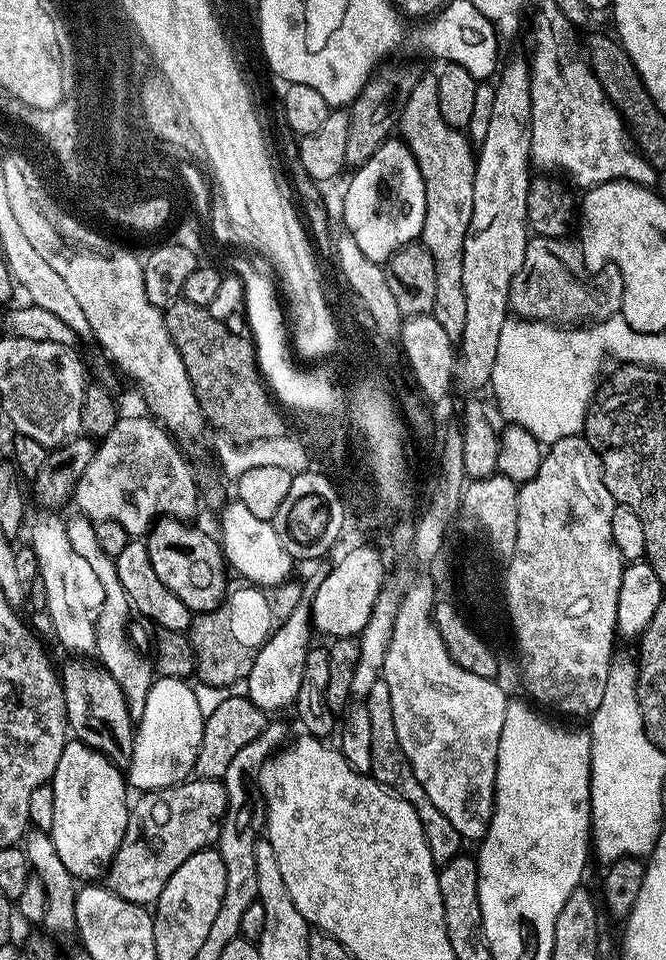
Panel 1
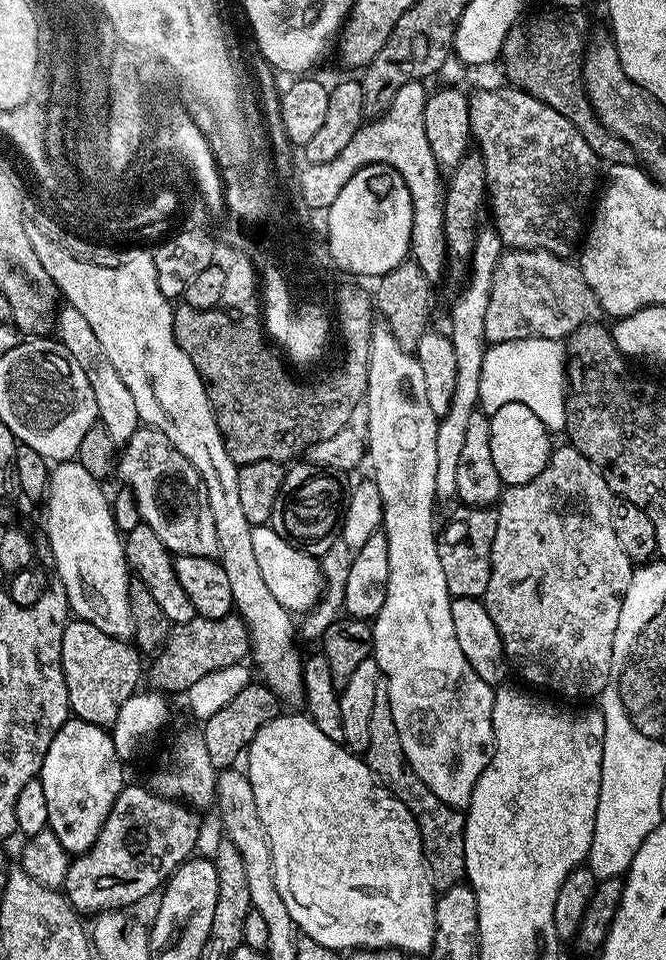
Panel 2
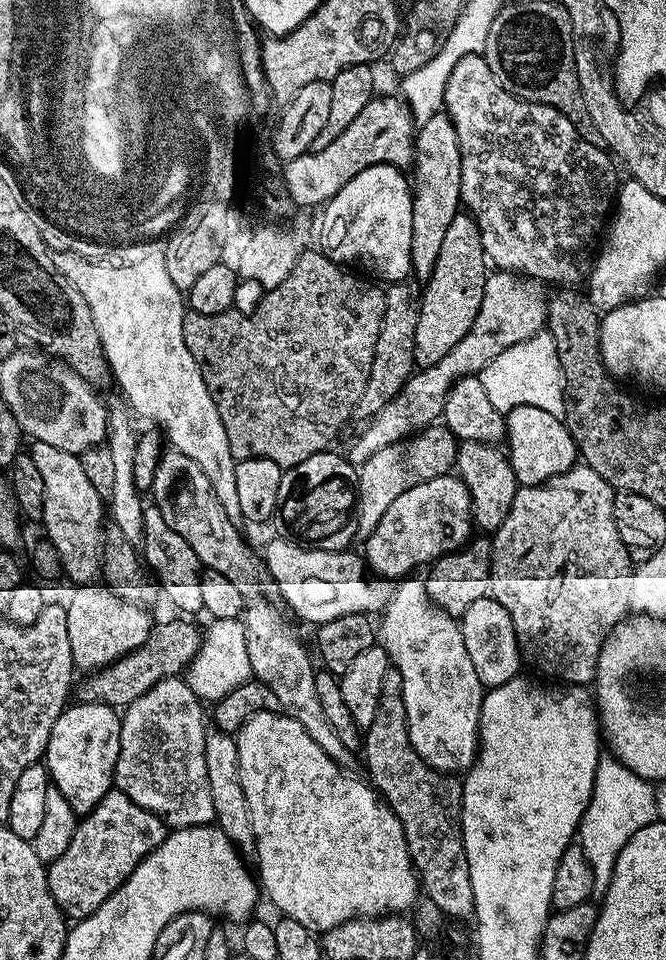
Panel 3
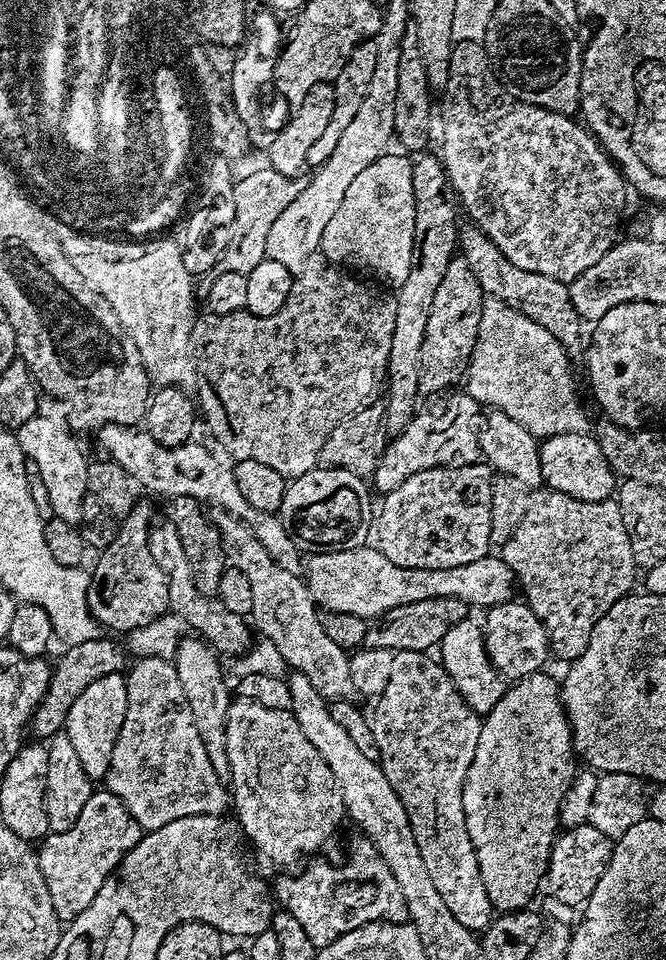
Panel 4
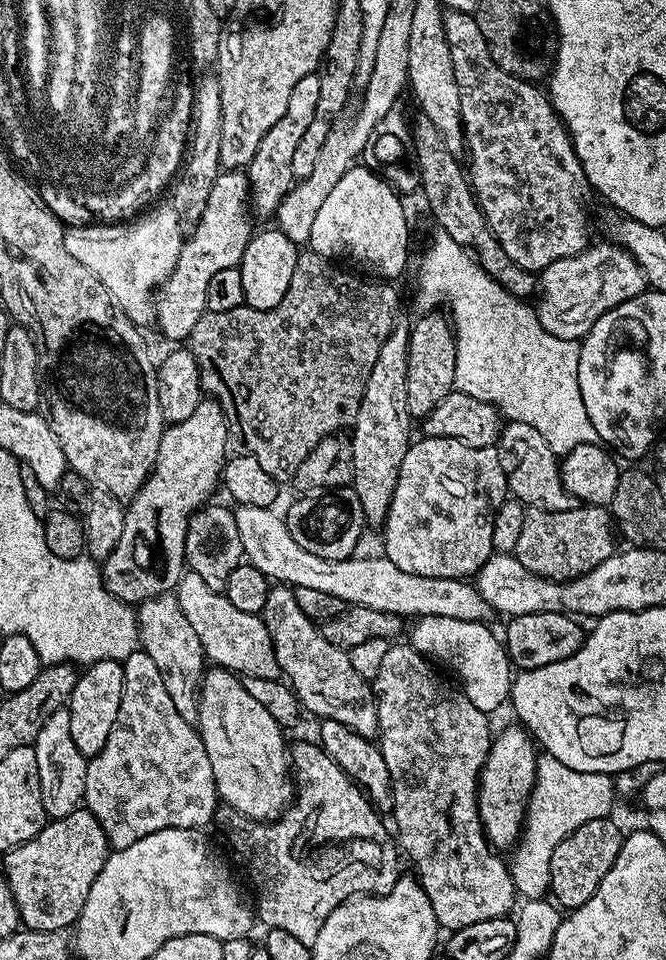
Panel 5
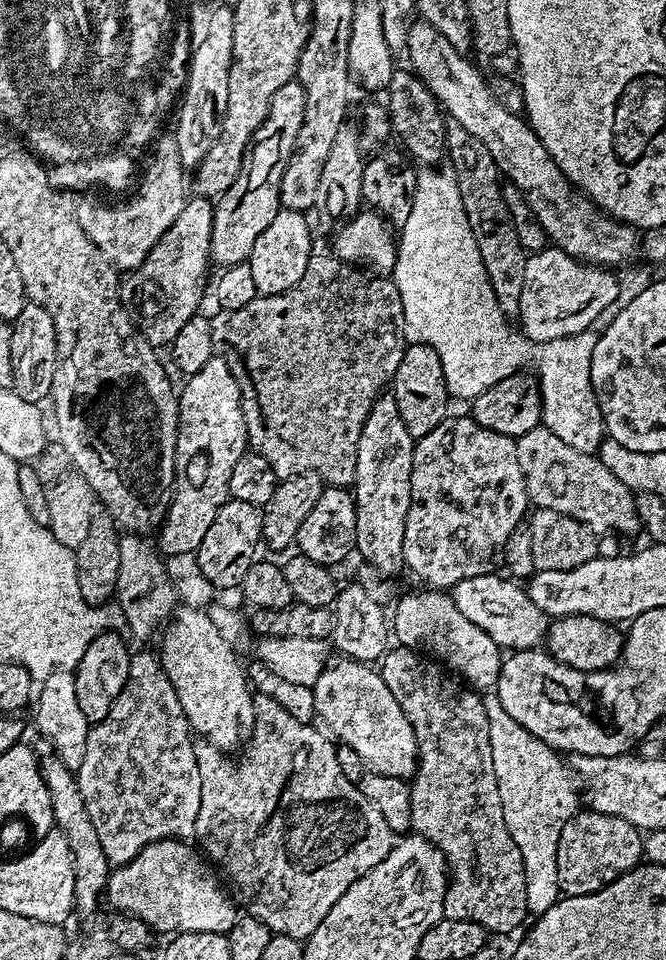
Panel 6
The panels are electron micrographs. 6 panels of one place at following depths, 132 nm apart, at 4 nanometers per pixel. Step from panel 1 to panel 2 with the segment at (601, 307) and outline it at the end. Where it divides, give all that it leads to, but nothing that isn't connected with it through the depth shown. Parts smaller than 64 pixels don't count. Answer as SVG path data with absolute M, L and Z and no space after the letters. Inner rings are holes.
M513 248L505 251L490 286L485 341L489 345L530 338L563 341L575 328L593 323L601 315L600 301L590 286L586 286L583 267L572 262L546 250Z

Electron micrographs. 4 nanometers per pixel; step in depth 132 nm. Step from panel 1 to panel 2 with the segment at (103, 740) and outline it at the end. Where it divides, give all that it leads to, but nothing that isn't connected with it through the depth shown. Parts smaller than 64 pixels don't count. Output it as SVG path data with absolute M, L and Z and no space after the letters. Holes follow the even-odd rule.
M69 619L62 634L62 670L71 715L91 724L115 724L122 702L135 696L141 687L140 660L142 653L135 643L102 634L98 626L85 620Z

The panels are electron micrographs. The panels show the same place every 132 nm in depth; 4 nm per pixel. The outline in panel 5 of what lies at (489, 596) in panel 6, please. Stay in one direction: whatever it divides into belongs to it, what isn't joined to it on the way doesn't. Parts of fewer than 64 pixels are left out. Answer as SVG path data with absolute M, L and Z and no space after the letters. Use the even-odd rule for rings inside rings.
M239 505L235 509L245 559L256 569L261 570L269 581L292 588L298 586L312 587L313 590L325 591L326 594L341 598L345 605L370 606L371 609L393 613L401 618L407 618L407 616L412 616L411 618L446 616L456 618L456 620L483 623L489 621L488 618L494 614L494 609L477 591L475 585L462 578L430 578L428 575L408 574L385 556L378 556L378 558L355 556L345 560L326 560L319 558L316 554L307 553L302 546L298 545L298 542L295 542L283 517L275 512L276 510L272 508L246 507L244 505Z

